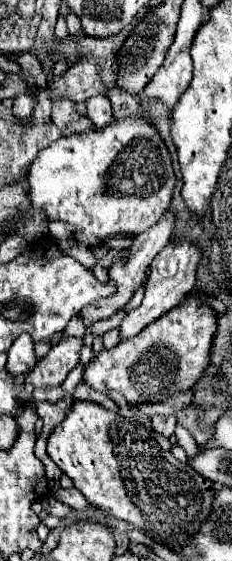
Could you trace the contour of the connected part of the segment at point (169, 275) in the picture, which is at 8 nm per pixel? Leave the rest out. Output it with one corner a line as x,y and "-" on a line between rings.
182,243
182,245
166,245
150,263
150,273
148,273
148,281
145,285
145,293
142,299
142,305
134,311
130,311
122,325
122,337
134,337
136,333
140,333
146,325
154,323
160,315
164,315
166,311
170,311
172,307
176,307
194,287
194,277
196,277
196,267
200,261
202,253
190,245
190,243

